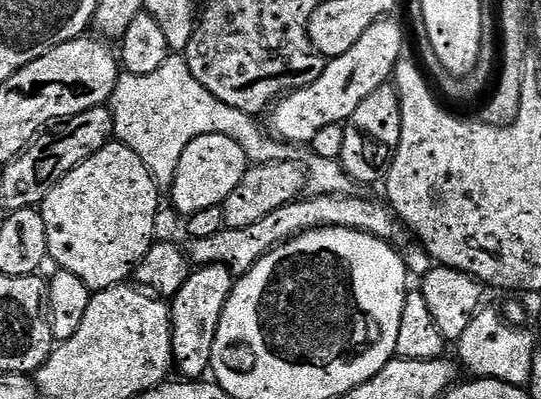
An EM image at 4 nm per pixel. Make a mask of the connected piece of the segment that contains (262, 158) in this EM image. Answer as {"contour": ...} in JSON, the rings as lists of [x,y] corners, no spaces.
{"contour":[[[179,53],[170,54],[165,63],[157,71],[153,71],[152,75],[133,75],[126,71],[120,72],[110,104],[114,115],[114,138],[141,156],[141,161],[149,167],[149,171],[154,177],[155,185],[163,193],[170,190],[185,148],[193,139],[200,138],[201,135],[227,135],[235,143],[241,143],[241,151],[245,151],[251,165],[269,165],[274,161],[294,161],[297,157],[296,146],[272,139],[266,132],[263,134],[252,114],[239,111],[237,108],[223,103],[207,88],[201,86],[201,83],[192,77],[186,58]]]}

